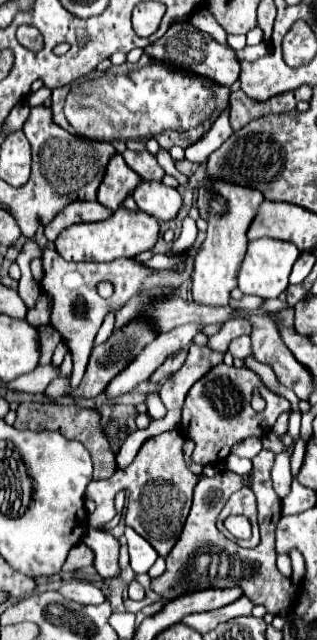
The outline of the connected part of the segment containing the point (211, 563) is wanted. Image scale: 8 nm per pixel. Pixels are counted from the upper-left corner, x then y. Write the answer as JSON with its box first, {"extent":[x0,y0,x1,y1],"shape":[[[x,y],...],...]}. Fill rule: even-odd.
{"extent":[151,449,295,613],"shape":[[[261,449],[253,457],[253,471],[251,471],[251,487],[257,495],[257,509],[259,509],[259,529],[261,529],[261,543],[253,549],[241,549],[235,541],[229,541],[217,529],[215,521],[221,509],[225,507],[227,499],[243,487],[243,479],[231,471],[221,471],[213,477],[199,475],[199,483],[195,485],[193,505],[189,517],[185,521],[183,533],[173,549],[177,549],[177,573],[167,569],[161,577],[153,579],[151,587],[161,597],[175,599],[177,595],[185,595],[191,591],[203,591],[209,587],[241,587],[243,593],[255,603],[265,605],[269,613],[279,613],[285,607],[295,603],[295,589],[291,579],[283,577],[275,567],[275,525],[281,517],[281,499],[273,491],[271,483],[271,469],[273,469],[275,453]]]}

